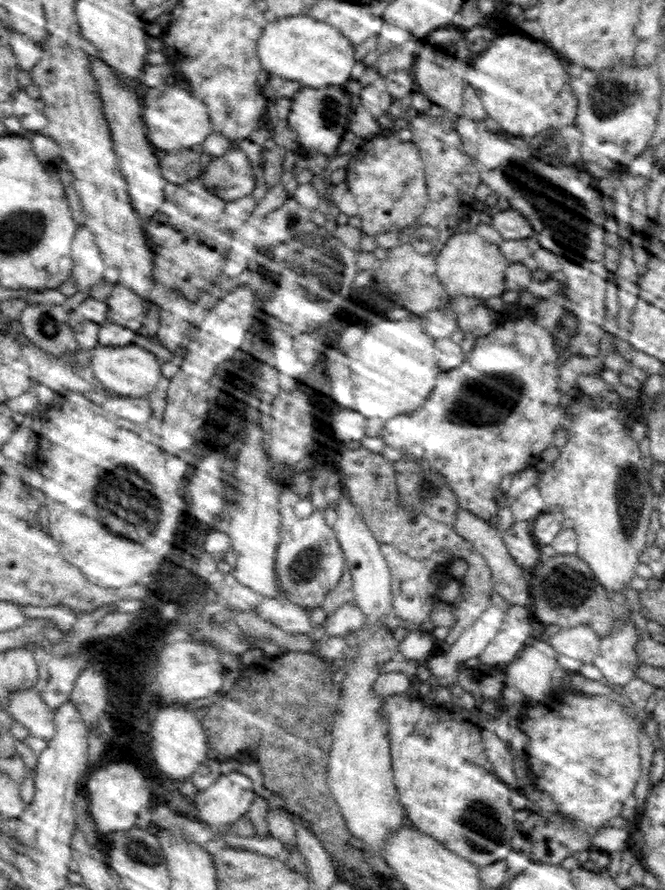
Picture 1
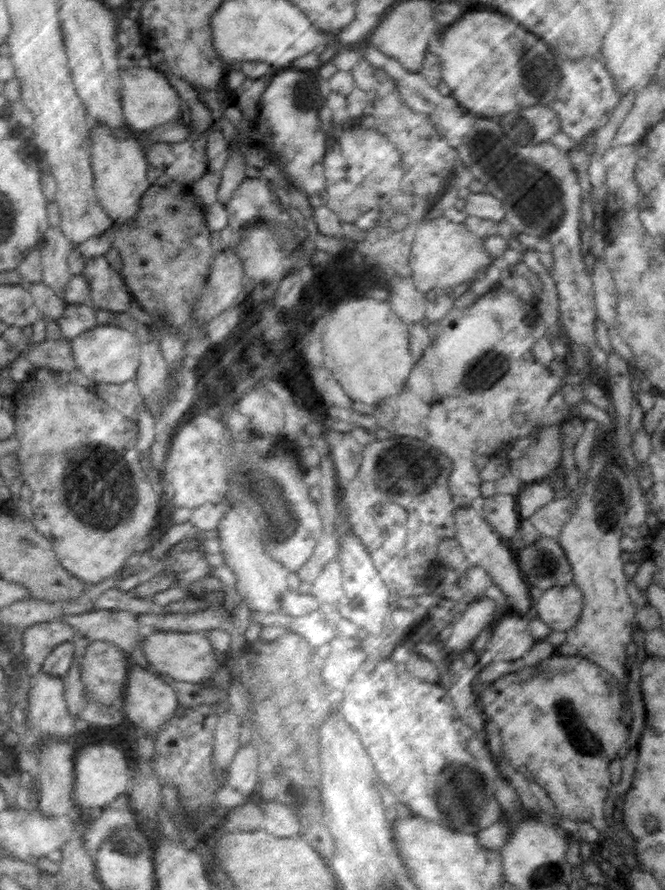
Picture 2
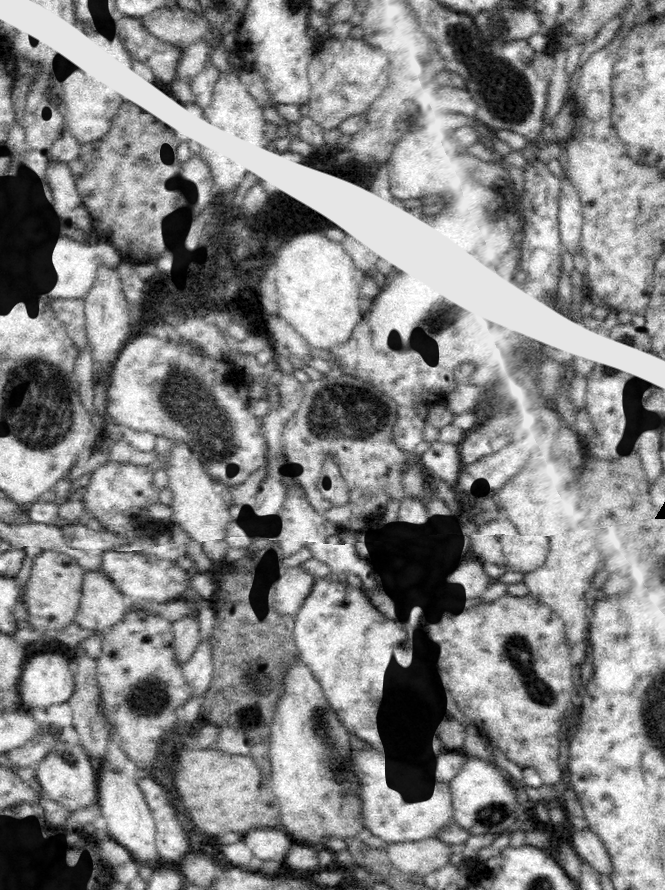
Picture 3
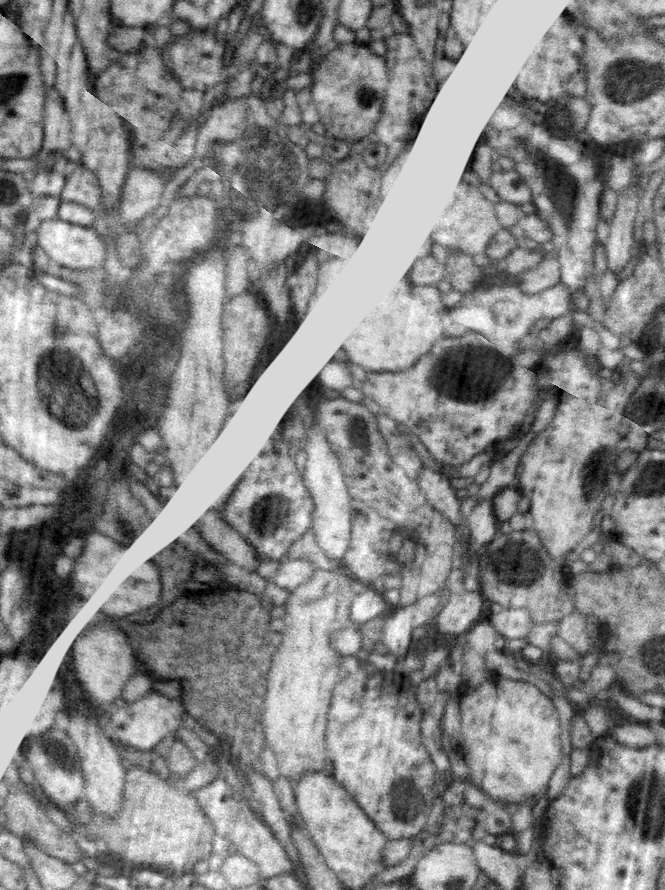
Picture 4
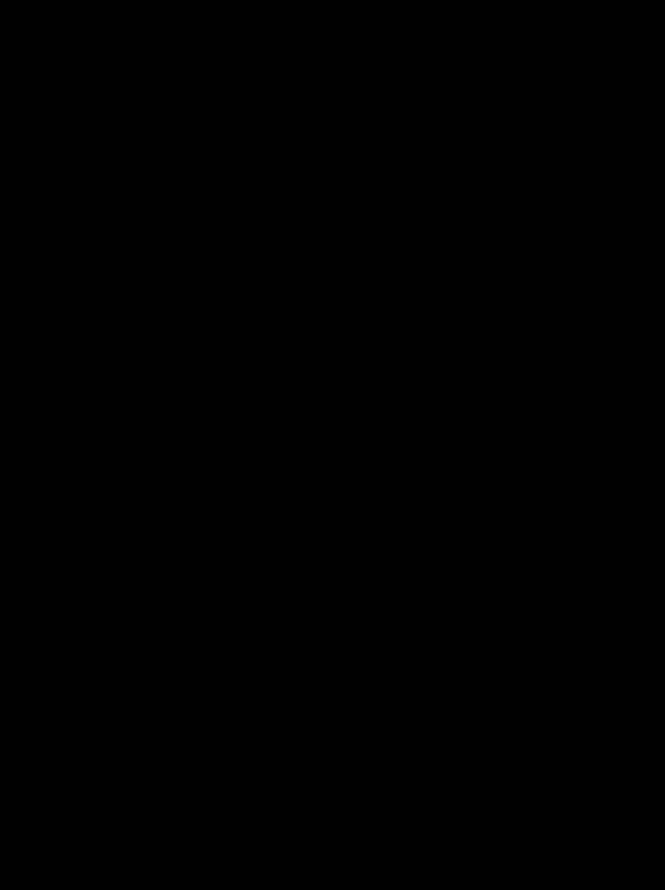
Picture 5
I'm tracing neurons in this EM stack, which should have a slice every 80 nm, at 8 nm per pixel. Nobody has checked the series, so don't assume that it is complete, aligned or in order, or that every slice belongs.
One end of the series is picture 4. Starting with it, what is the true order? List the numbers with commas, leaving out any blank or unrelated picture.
4, 1, 2, 3

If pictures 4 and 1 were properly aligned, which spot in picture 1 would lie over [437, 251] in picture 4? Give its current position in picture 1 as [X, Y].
[452, 297]

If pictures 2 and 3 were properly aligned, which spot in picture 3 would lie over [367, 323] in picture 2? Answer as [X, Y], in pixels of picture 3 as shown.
[320, 260]

